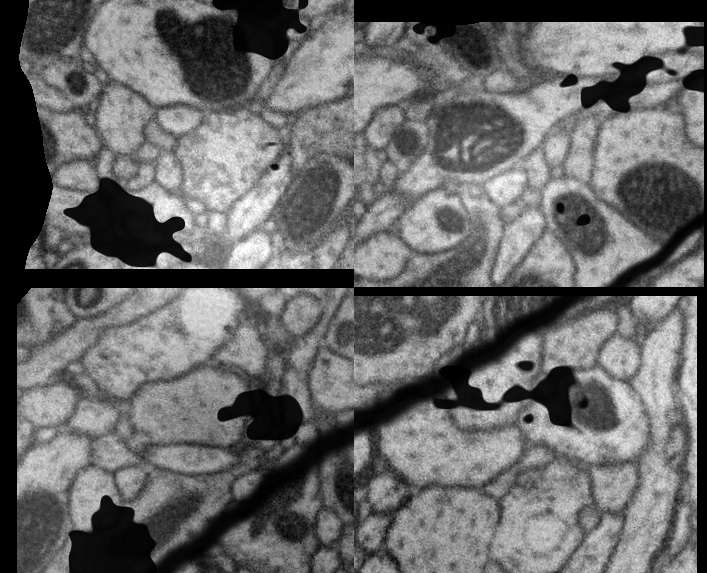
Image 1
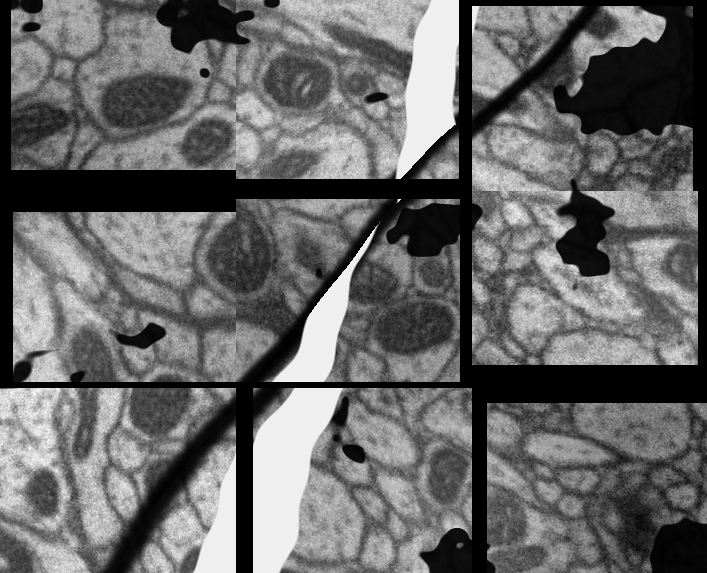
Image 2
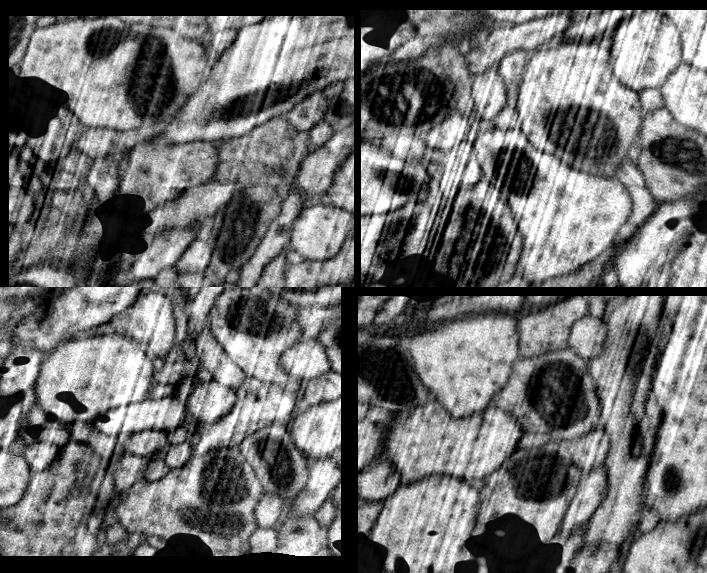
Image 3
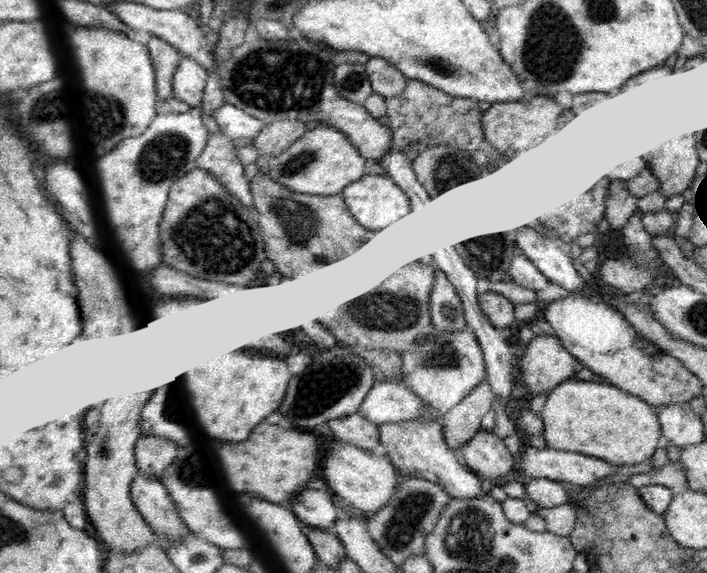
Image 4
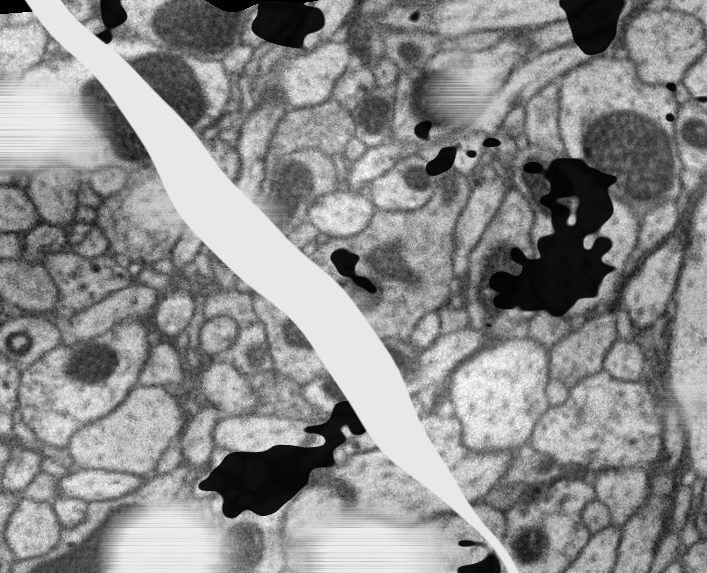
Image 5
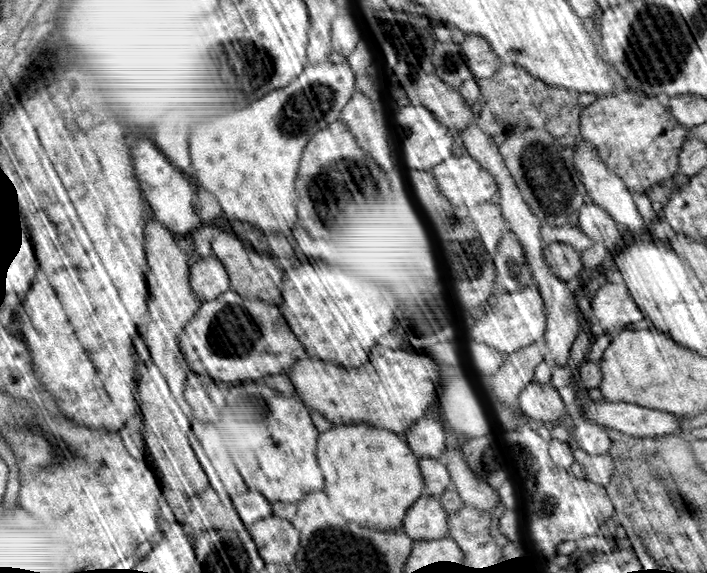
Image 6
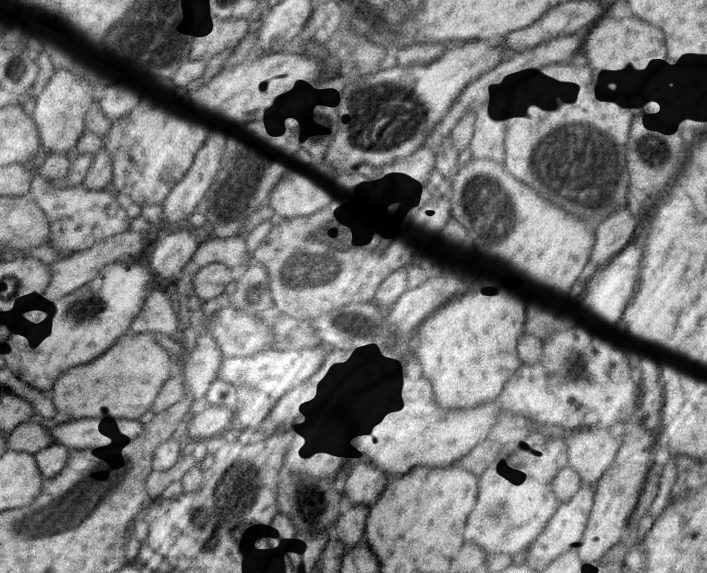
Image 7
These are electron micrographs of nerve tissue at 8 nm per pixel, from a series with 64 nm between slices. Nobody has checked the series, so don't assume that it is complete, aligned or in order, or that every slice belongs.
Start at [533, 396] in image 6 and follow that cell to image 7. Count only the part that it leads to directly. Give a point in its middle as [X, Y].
[209, 423]

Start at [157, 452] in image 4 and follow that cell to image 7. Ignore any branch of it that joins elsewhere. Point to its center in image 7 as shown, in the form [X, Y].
[592, 453]

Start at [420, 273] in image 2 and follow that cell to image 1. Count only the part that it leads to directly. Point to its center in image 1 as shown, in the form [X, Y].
[344, 335]

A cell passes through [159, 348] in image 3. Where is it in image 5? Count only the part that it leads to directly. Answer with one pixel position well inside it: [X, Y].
[164, 367]

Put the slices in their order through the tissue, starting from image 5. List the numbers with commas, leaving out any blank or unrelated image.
5, 7, 1, 6, 4, 3, 2

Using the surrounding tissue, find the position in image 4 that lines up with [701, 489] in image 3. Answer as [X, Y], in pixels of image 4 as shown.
[26, 489]

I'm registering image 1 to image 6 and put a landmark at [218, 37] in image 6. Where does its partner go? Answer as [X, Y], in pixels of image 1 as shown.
[679, 162]

